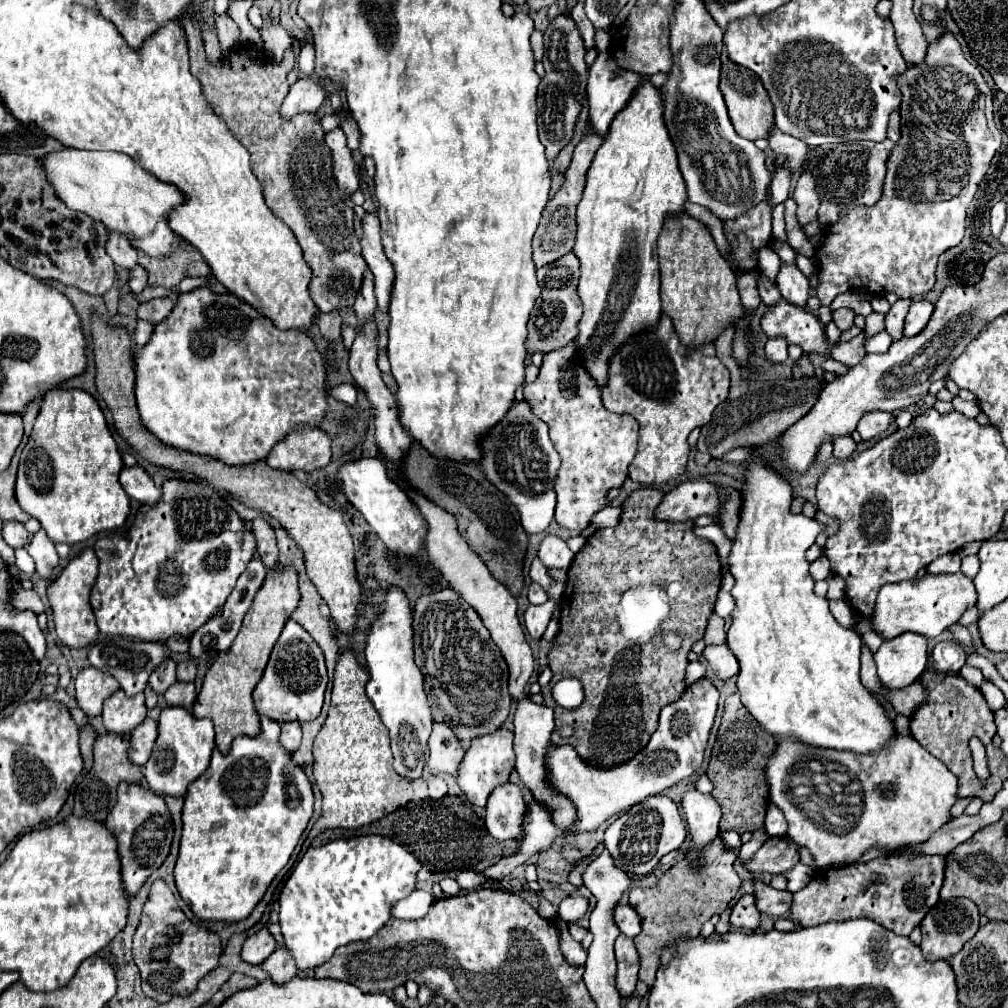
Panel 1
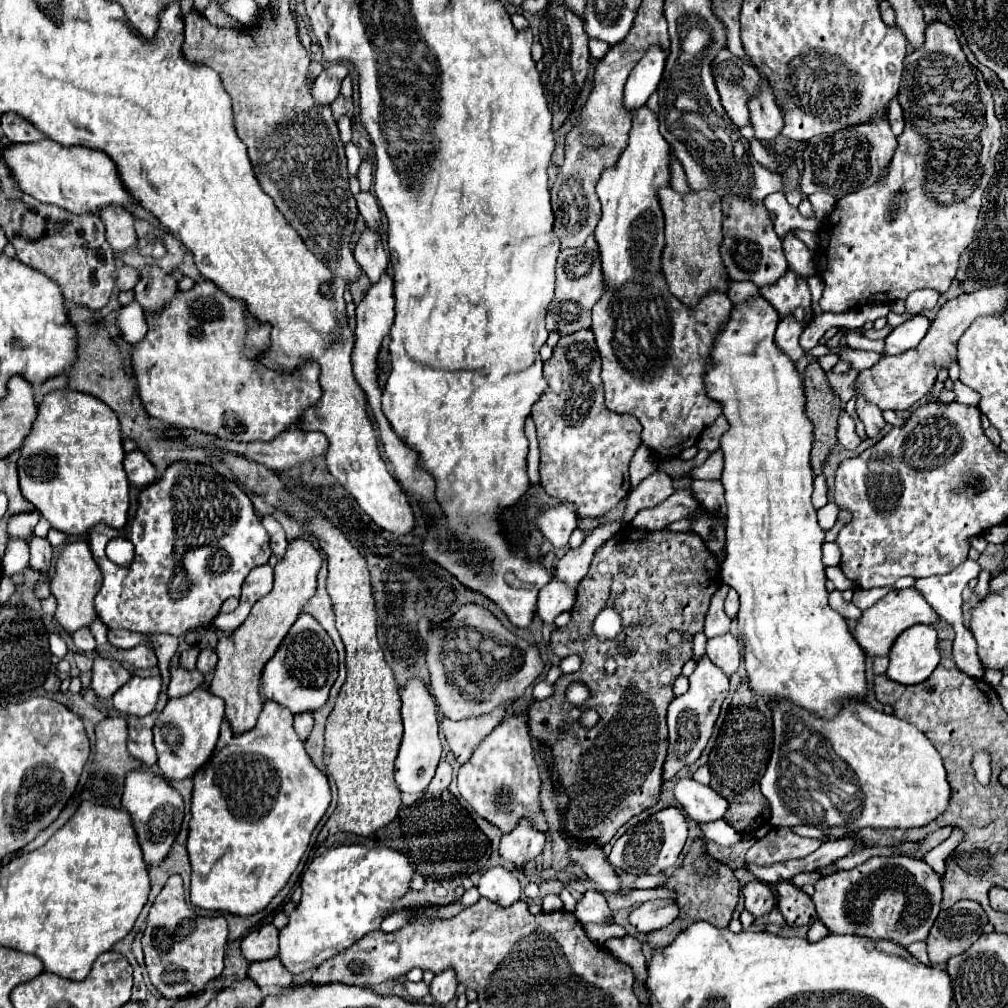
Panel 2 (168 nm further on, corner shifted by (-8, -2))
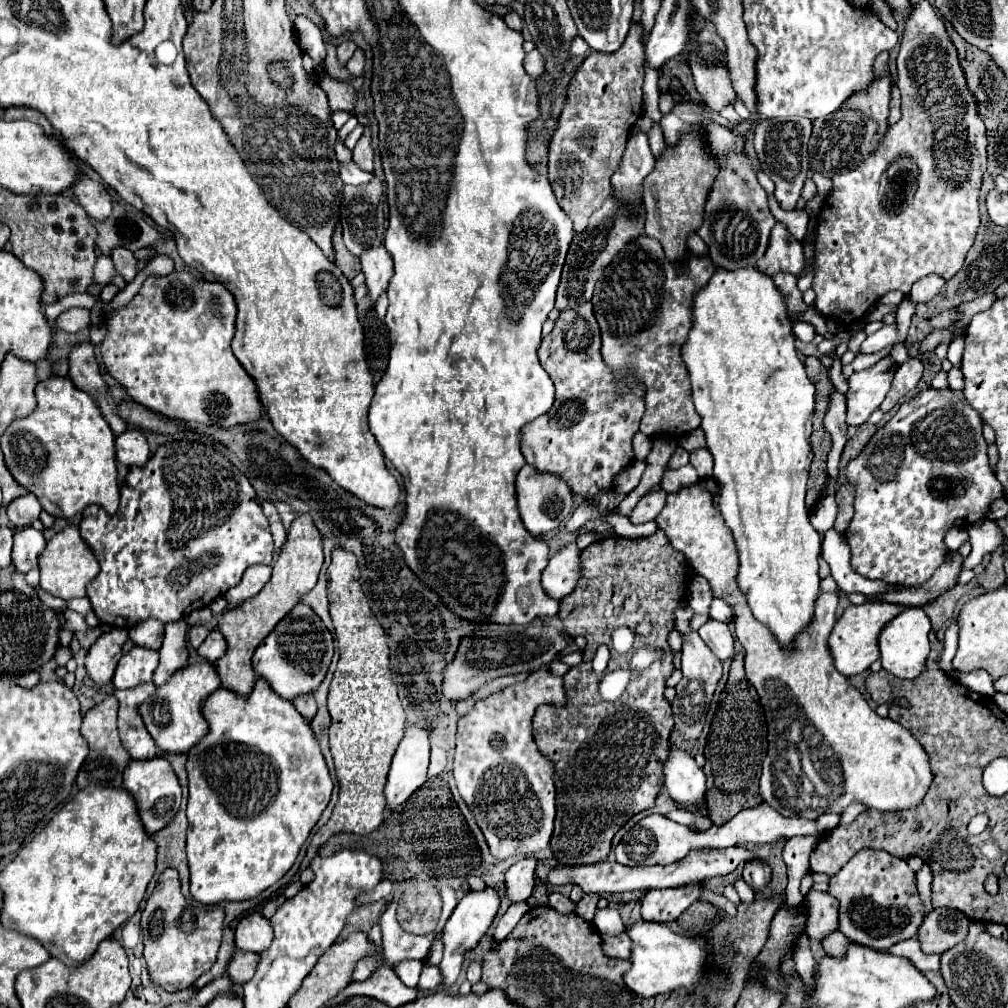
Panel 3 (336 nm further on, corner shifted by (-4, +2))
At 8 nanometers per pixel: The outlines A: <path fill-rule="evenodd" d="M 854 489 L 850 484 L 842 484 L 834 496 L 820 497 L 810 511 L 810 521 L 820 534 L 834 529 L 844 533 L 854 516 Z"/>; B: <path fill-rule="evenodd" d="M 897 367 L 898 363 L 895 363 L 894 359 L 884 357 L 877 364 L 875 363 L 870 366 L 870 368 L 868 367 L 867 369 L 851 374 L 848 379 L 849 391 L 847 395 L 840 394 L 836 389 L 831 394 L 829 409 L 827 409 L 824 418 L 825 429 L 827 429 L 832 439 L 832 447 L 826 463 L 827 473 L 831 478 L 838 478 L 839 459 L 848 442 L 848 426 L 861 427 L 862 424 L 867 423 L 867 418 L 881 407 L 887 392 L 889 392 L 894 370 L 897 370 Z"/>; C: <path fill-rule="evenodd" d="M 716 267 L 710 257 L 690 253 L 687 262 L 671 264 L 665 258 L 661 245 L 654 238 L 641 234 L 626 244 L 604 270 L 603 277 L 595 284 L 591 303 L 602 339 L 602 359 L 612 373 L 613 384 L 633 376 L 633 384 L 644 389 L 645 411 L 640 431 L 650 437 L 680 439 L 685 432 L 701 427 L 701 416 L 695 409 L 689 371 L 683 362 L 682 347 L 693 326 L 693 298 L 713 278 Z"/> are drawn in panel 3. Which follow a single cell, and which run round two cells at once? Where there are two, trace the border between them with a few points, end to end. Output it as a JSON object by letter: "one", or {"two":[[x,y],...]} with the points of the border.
{"A":{"two":[[835,495],[837,512],[832,525],[833,528]]},"B":{"two":[[845,395],[845,419],[848,425]]},"C":"one"}

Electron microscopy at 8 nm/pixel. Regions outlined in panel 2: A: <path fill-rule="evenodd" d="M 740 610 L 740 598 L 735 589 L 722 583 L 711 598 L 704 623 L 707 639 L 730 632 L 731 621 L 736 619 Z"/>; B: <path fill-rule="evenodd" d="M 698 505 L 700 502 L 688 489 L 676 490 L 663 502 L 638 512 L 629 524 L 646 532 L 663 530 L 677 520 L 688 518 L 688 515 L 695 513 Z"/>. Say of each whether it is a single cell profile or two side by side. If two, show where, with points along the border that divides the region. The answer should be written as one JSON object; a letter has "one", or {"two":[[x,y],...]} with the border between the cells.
{"A":{"two":[[730,589],[723,602],[723,611],[731,620]]},"B":"one"}

